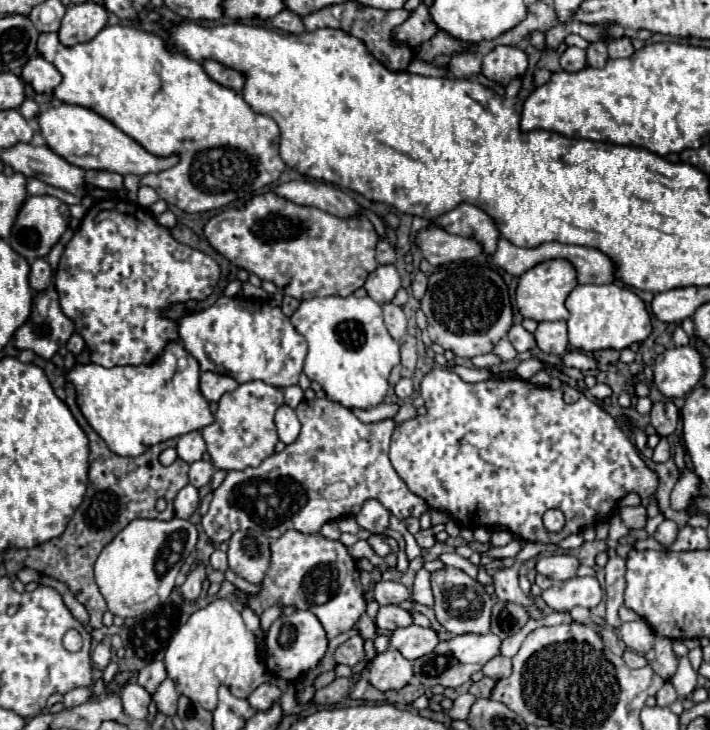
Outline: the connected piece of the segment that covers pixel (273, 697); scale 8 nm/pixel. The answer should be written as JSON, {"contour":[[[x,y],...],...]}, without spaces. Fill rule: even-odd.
{"contour":[[[264,682],[248,696],[248,702],[254,710],[268,710],[274,702],[278,702],[278,698],[280,698],[280,690],[274,684]]]}

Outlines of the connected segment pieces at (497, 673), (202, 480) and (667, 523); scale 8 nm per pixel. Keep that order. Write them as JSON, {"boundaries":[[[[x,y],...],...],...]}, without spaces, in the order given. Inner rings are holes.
{"boundaries":[[[[494,656],[492,660],[488,660],[482,668],[484,676],[492,678],[492,680],[502,680],[502,678],[508,678],[512,674],[512,664],[510,664],[510,658],[506,656]]],[[[200,460],[200,462],[190,464],[190,484],[196,488],[206,486],[212,480],[212,474],[214,474],[214,470],[212,470],[210,462]]],[[[664,520],[658,526],[658,530],[654,532],[654,540],[658,540],[664,546],[668,546],[668,542],[674,542],[676,540],[676,534],[678,534],[678,524],[672,522],[672,520]]]]}

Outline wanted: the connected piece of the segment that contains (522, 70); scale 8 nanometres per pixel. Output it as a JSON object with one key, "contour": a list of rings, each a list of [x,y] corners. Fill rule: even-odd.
{"contour":[[[496,46],[490,54],[484,56],[482,74],[506,88],[510,80],[524,76],[528,70],[526,54],[516,46]]]}

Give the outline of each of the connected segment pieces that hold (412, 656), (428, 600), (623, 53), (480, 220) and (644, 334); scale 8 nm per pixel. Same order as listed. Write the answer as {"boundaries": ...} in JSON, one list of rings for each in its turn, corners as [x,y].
{"boundaries":[[[[416,624],[406,628],[396,628],[390,634],[390,646],[400,650],[402,656],[408,660],[416,660],[424,654],[430,654],[438,642],[440,640],[432,628],[422,628]]],[[[424,568],[418,570],[416,580],[414,580],[414,600],[420,604],[426,604],[426,606],[434,604],[432,590],[430,590],[430,572]]],[[[628,36],[616,40],[616,42],[608,42],[608,54],[610,58],[630,58],[634,54],[634,46],[632,40]]],[[[460,204],[454,210],[438,216],[434,220],[434,226],[444,228],[450,234],[476,236],[486,254],[492,254],[500,236],[492,218],[472,204]]],[[[616,284],[576,286],[566,298],[566,308],[570,312],[570,318],[566,320],[568,342],[574,350],[580,352],[596,352],[606,348],[622,350],[628,348],[632,342],[646,340],[652,332],[646,304],[632,290],[620,288]]]]}

